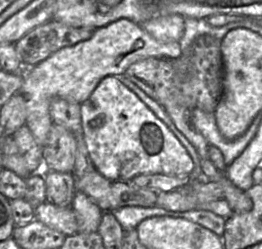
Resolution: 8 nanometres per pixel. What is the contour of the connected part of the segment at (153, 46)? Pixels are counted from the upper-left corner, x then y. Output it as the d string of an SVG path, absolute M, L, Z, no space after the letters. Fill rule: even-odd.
M121 18L95 29L92 36L73 46L64 47L34 66L23 66L22 86L19 94L26 106L26 122L35 141L44 147L53 124L49 108L54 98L82 103L106 76L122 76L127 68L145 58L176 59L182 54L179 41L161 42L143 27L129 19Z

